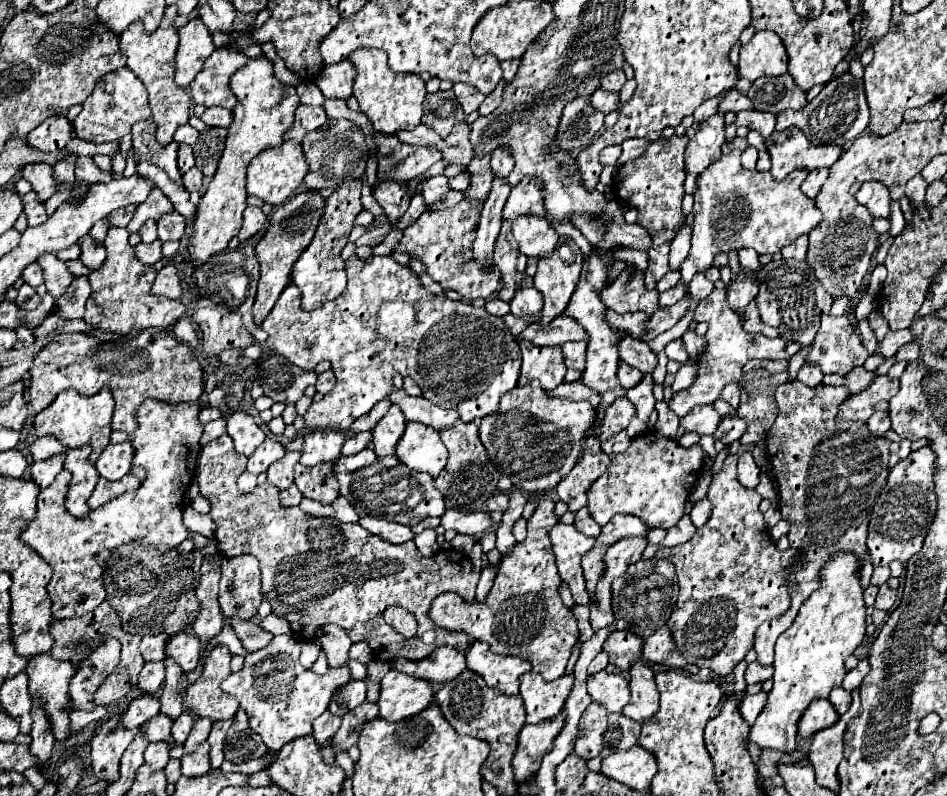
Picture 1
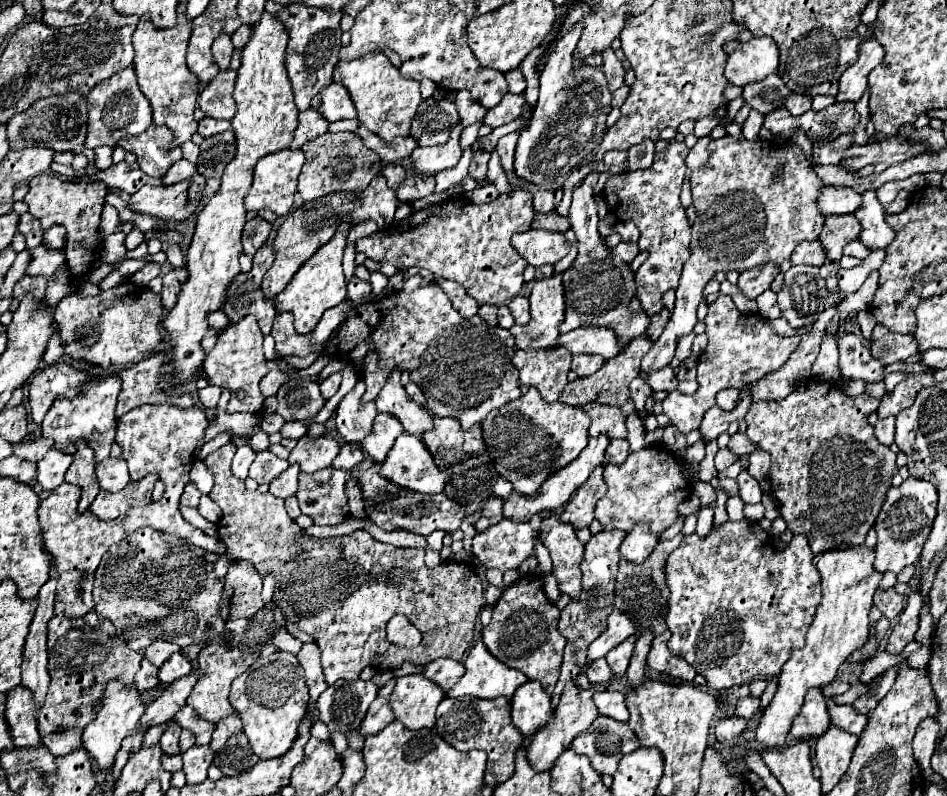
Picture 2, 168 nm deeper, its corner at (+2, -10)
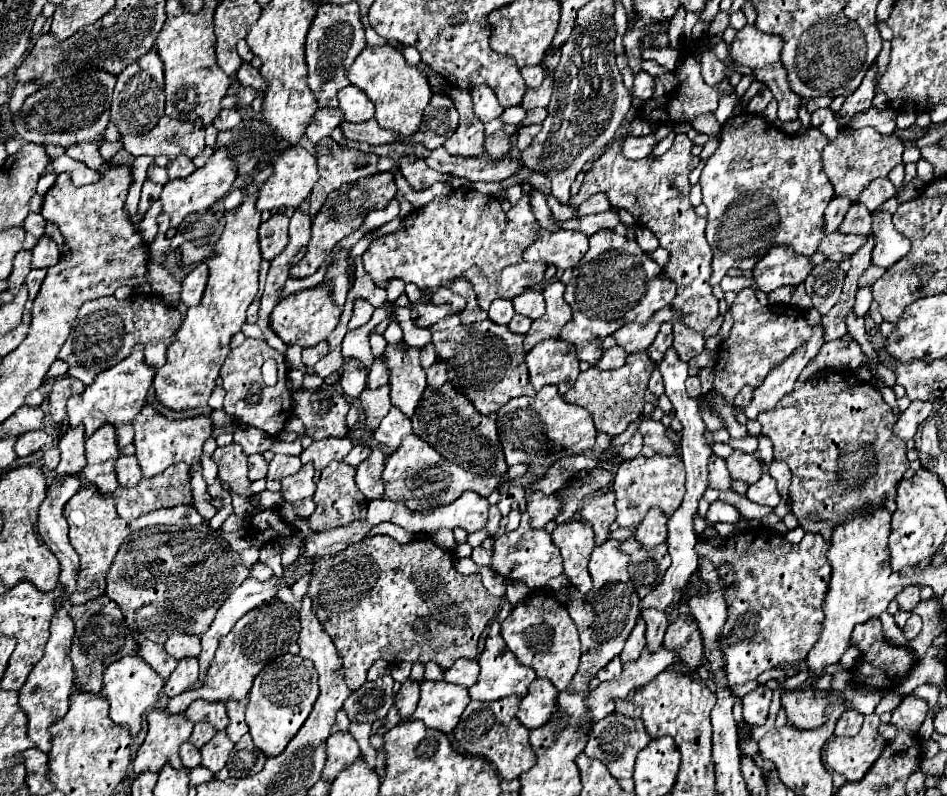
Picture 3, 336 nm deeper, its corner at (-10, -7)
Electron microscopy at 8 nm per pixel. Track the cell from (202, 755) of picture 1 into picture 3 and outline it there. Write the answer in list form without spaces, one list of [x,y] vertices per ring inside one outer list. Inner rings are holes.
[[[217,732],[215,738],[201,748],[201,764],[209,768],[213,774],[217,774],[225,766],[231,748],[233,748],[233,742],[227,738],[227,734]]]

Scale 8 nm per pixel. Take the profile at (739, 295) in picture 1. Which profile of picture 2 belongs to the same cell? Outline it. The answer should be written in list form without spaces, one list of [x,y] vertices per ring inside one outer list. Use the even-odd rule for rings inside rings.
[[[767,263],[765,267],[753,267],[749,271],[743,271],[737,285],[749,299],[755,299],[769,289],[769,285],[777,275],[779,275],[779,265]]]

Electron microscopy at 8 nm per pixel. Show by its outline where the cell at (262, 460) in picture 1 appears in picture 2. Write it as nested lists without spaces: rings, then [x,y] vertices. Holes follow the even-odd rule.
[[[263,451],[249,467],[249,477],[257,483],[271,483],[277,473],[283,473],[289,467],[285,459],[275,457],[271,451]]]

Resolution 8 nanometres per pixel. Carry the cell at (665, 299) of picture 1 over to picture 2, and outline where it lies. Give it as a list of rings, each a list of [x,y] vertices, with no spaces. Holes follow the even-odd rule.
[[[663,309],[661,313],[655,313],[655,315],[651,317],[651,321],[649,321],[649,327],[647,327],[647,333],[645,333],[645,335],[649,335],[649,339],[657,341],[659,335],[663,333],[667,321],[669,321],[669,311],[667,311],[667,309]]]

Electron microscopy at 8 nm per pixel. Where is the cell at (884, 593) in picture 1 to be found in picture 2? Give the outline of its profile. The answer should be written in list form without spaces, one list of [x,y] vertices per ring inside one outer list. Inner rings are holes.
[[[877,589],[875,591],[875,607],[893,621],[903,611],[903,597],[895,589]]]

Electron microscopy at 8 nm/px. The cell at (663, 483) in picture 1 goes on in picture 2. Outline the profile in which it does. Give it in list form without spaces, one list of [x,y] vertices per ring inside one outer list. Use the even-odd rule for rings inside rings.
[[[661,445],[629,453],[623,465],[605,465],[603,479],[609,491],[597,501],[595,519],[605,531],[631,531],[633,525],[645,521],[649,523],[651,531],[659,535],[679,517],[677,505],[689,495],[689,483],[683,477],[679,461],[673,459],[673,455]]]

